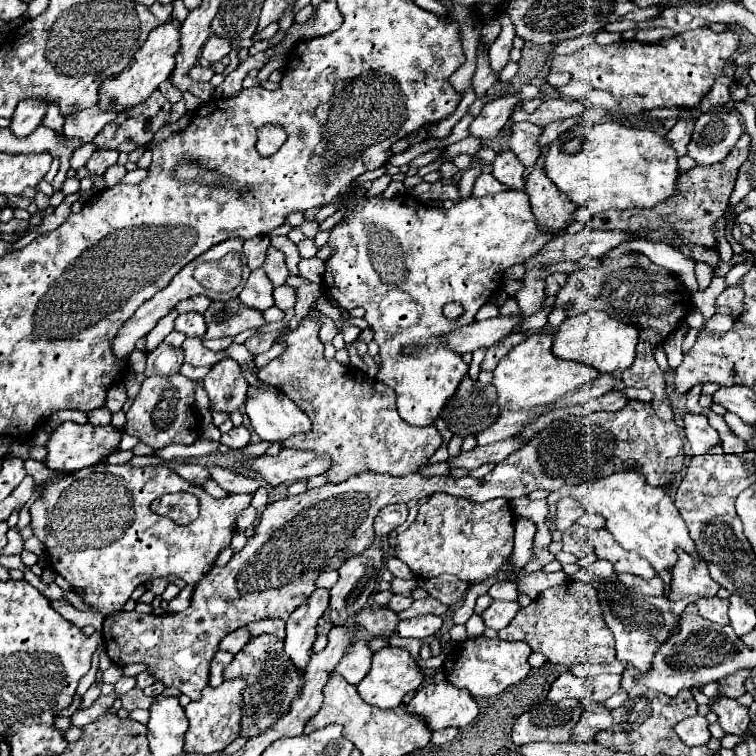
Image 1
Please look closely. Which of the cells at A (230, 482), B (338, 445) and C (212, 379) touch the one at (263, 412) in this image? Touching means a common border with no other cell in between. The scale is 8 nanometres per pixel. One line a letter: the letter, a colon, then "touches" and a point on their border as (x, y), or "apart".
A: apart
B: touches (299, 408)
C: touches (246, 398)

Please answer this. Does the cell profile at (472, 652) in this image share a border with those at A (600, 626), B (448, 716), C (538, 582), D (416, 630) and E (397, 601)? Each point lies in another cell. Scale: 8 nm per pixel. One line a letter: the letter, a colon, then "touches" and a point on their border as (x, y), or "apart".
A: touches (517, 640)
B: touches (460, 688)
C: apart
D: apart
E: apart

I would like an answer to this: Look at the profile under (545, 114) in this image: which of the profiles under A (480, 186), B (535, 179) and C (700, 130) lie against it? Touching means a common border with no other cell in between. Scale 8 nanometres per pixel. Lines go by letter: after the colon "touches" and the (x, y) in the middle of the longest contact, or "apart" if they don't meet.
A: apart
B: apart
C: apart

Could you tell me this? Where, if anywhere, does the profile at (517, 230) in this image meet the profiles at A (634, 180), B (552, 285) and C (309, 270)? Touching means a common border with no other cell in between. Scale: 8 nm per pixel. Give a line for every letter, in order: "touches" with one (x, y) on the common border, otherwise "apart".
A: apart
B: apart
C: touches (323, 273)

